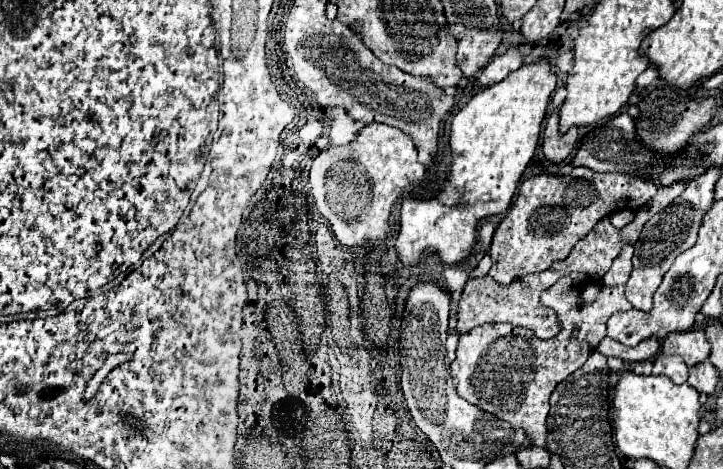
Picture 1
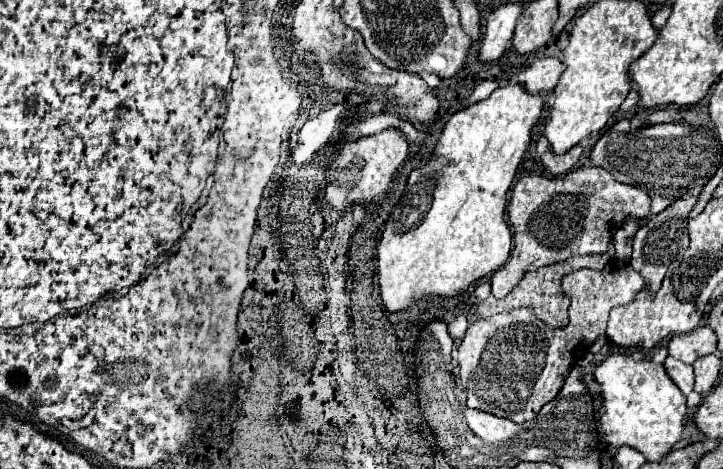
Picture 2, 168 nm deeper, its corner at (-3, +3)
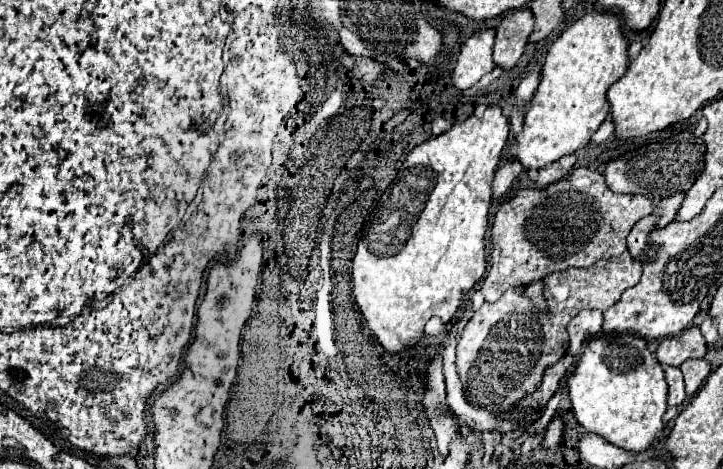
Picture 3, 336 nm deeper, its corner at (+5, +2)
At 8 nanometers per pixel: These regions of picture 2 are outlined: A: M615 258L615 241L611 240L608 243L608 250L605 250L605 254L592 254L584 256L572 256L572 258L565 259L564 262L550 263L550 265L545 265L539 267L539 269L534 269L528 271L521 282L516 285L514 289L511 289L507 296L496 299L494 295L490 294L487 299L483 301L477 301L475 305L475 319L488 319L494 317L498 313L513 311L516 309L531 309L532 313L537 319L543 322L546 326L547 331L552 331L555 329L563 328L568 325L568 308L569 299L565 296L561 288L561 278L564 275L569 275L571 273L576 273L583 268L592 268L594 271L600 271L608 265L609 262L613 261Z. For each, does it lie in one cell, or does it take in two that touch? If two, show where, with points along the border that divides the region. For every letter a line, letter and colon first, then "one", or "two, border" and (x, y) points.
A: one

